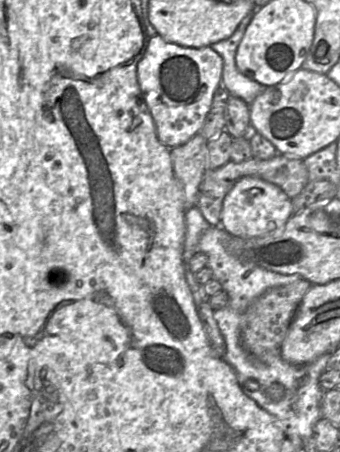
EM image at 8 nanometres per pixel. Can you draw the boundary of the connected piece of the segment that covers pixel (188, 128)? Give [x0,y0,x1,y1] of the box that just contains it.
[136,34,222,149]

